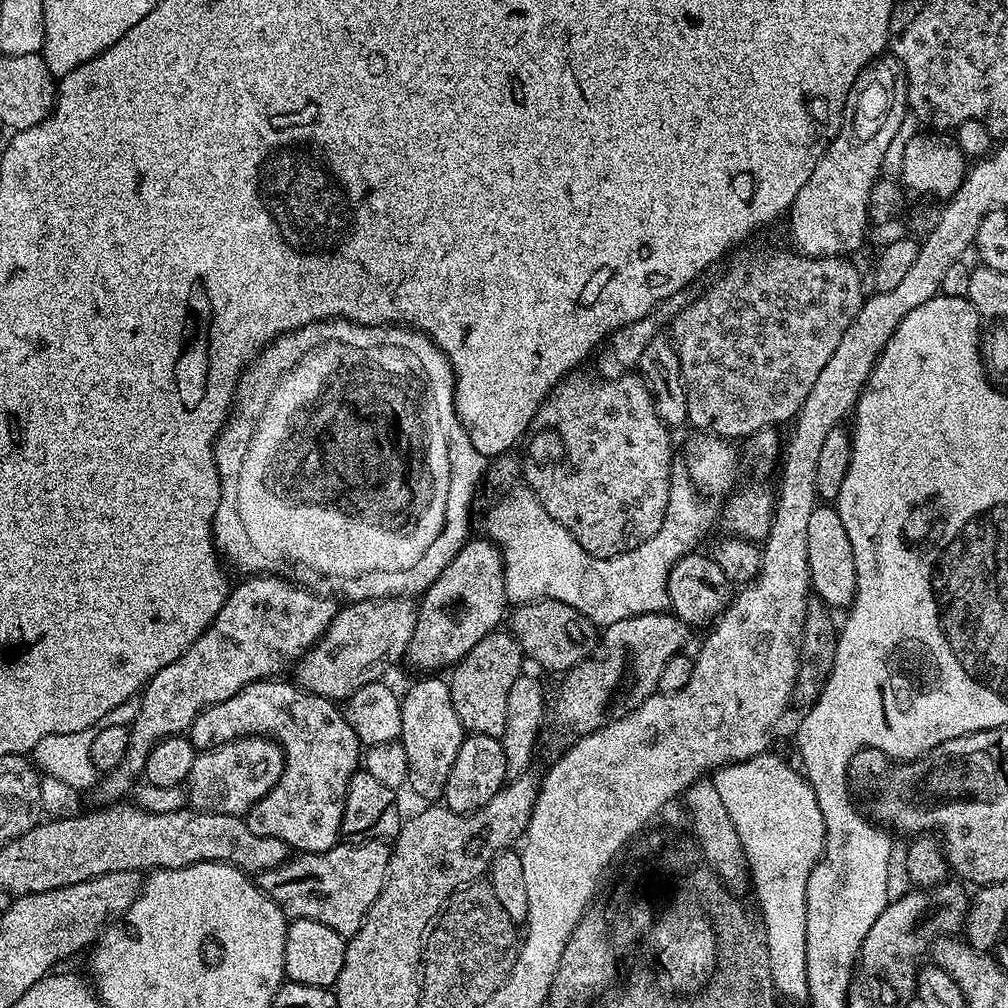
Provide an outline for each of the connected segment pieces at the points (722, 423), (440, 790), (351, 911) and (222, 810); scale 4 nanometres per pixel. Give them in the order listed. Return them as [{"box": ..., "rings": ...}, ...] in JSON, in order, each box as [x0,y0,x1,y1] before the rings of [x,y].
[{"box":[670,250,866,438],"rings":[[[787,250],[788,252],[776,252],[773,256],[764,256],[761,260],[752,260],[749,264],[736,264],[729,270],[725,276],[720,276],[700,297],[698,295],[688,304],[670,324],[670,339],[675,345],[678,362],[681,363],[681,376],[684,379],[684,388],[686,390],[686,402],[688,403],[688,421],[689,425],[696,427],[696,430],[707,430],[712,434],[723,434],[728,438],[736,438],[732,436],[745,436],[751,438],[757,432],[761,432],[763,428],[771,428],[773,426],[781,426],[795,417],[796,411],[802,406],[802,402],[806,402],[806,394],[810,394],[810,389],[814,386],[814,382],[818,379],[818,374],[822,370],[822,366],[826,366],[826,362],[830,362],[830,354],[834,354],[834,350],[838,347],[838,342],[842,338],[842,334],[846,334],[846,326],[850,326],[850,322],[854,322],[854,318],[858,314],[858,310],[863,306],[866,299],[866,291],[864,292],[864,284],[860,281],[860,272],[851,264],[851,259],[843,256],[802,256],[795,250]]]},{"box":[399,690,465,802],"rings":[[[447,690],[421,694],[420,720],[409,719],[404,723],[399,738],[399,743],[406,750],[407,787],[412,788],[414,795],[421,796],[424,802],[436,802],[443,797],[446,778],[450,778],[454,758],[458,758],[458,750],[465,735],[462,722],[458,718],[458,710],[454,710],[454,702]]]},{"box":[259,841,390,938],"rings":[[[385,841],[366,844],[337,843],[325,852],[296,854],[287,864],[259,873],[260,888],[292,920],[313,920],[350,938],[362,926],[370,906],[378,898],[388,873],[390,848]]]},{"box":[186,736,284,816],"rings":[[[242,736],[197,755],[186,781],[186,800],[197,812],[244,816],[282,778],[284,750],[266,736]]]}]

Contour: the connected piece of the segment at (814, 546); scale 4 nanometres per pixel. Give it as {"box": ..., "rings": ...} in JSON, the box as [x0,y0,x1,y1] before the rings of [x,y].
{"box":[806,506,858,609],"rings":[[[817,506],[814,514],[810,514],[810,522],[806,525],[806,550],[808,551],[808,578],[810,588],[818,595],[819,603],[829,609],[852,607],[858,590],[858,570],[854,570],[854,550],[850,547],[850,538],[846,534],[846,526],[842,526],[842,518],[835,507]]]}

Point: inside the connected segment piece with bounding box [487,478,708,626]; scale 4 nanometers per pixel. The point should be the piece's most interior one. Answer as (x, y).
(542, 561)

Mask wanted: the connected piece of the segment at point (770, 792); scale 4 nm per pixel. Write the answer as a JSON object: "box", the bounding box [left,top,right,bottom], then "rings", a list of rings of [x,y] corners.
{"box":[711,754,824,1002],"rings":[[[761,754],[751,756],[748,760],[739,760],[737,764],[725,764],[723,768],[716,769],[711,781],[718,790],[718,798],[722,798],[722,806],[726,806],[726,814],[730,814],[730,822],[734,822],[734,826],[738,830],[738,838],[742,842],[744,853],[748,859],[750,884],[754,892],[756,888],[757,902],[755,901],[755,903],[758,905],[760,919],[764,921],[766,946],[770,954],[770,974],[776,984],[777,993],[781,997],[789,996],[792,1000],[804,1002],[808,999],[808,983],[806,982],[806,890],[808,889],[808,879],[812,877],[812,871],[816,869],[824,855],[824,819],[822,818],[822,810],[818,806],[818,798],[812,787],[808,785],[807,779],[795,767],[792,769],[786,761],[772,755]]]}

